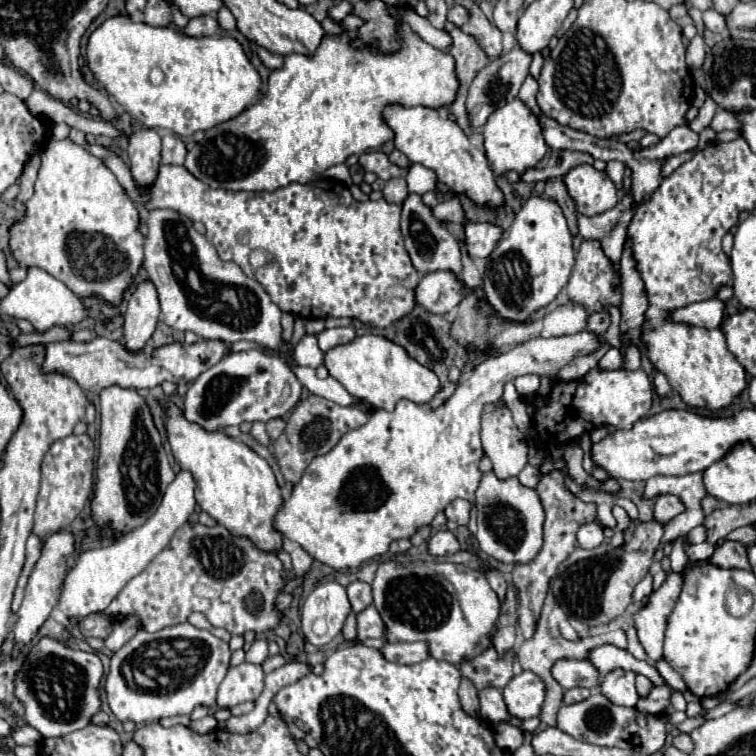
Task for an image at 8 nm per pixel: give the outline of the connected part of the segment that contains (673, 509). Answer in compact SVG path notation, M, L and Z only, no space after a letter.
M659 495L653 513L655 513L655 519L661 525L665 525L669 519L673 519L675 515L679 515L683 509L685 509L683 503L675 495Z

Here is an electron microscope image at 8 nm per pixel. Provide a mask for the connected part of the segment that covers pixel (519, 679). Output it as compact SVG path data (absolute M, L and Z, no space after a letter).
M523 671L503 689L503 699L513 717L521 721L537 717L545 701L545 683L533 671Z

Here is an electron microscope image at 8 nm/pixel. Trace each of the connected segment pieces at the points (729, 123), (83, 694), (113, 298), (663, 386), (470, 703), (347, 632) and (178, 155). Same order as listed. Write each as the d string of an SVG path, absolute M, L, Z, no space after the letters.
M719 109L719 113L713 117L713 121L711 121L711 129L715 129L717 133L719 131L723 131L723 129L733 129L733 131L737 131L741 127L741 123L737 121L737 117L733 115L733 113L727 113L727 111L723 111L723 109Z
M41 637L39 643L27 653L23 667L15 673L15 697L25 707L25 721L35 727L43 737L65 737L91 723L91 717L101 707L99 683L103 679L103 663L97 653L69 647L57 639Z
M71 139L47 143L41 151L41 165L35 183L35 195L27 201L25 217L11 227L11 249L21 267L45 269L55 279L61 279L75 295L99 295L117 305L123 299L127 285L135 279L143 265L143 233L139 231L139 209L129 199L117 177L99 157L93 157L85 147Z
M657 373L657 375L655 375L655 379L653 379L653 387L655 387L655 393L657 393L659 397L669 395L669 391L671 391L671 385L669 385L669 381L665 379L663 373Z
M463 679L463 681L461 681L461 687L459 687L459 701L461 701L465 713L469 713L471 717L477 717L477 715L479 715L477 689L473 687L473 683L471 683L469 679Z
M353 613L345 621L343 635L345 635L345 641L355 641L357 639L357 621L355 621L355 615Z
M165 135L163 137L163 153L161 153L161 163L163 165L183 165L187 155L185 143L177 135Z

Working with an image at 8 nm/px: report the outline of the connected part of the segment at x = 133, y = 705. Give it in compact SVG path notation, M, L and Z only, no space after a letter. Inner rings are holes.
M191 623L171 625L155 633L139 629L137 635L111 657L111 671L105 683L107 703L119 721L133 721L137 725L173 715L191 715L199 705L215 707L217 687L229 669L229 659L229 643ZM137 651L139 657L131 659Z

